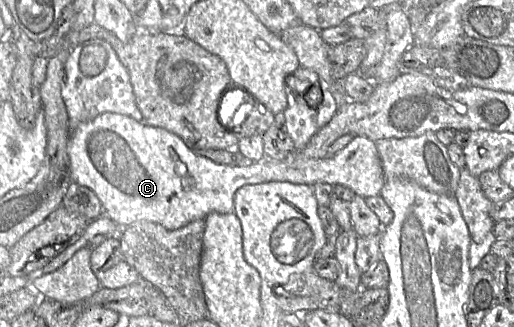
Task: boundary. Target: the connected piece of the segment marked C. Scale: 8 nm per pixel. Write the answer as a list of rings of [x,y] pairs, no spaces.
[[[106,112],[91,121],[80,124],[70,136],[68,144],[72,182],[90,188],[99,198],[104,214],[120,227],[128,227],[139,221],[158,223],[168,230],[176,230],[188,223],[205,219],[212,212],[231,213],[234,195],[244,185],[270,181],[294,184],[316,183],[343,185],[363,198],[379,196],[385,177],[375,142],[361,136],[353,140],[331,158],[322,159],[263,159],[244,165],[217,164],[198,154],[179,136],[163,128],[147,125],[126,115]]]

